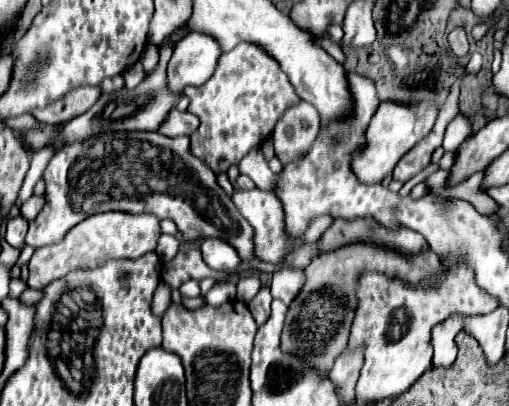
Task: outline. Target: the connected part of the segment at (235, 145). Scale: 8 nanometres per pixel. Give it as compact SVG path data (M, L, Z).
M239 42L233 50L223 52L215 74L203 86L185 88L185 94L191 100L187 110L201 120L199 128L189 136L189 150L215 174L227 172L229 166L239 164L249 150L261 146L285 110L299 102L277 60L253 42Z

